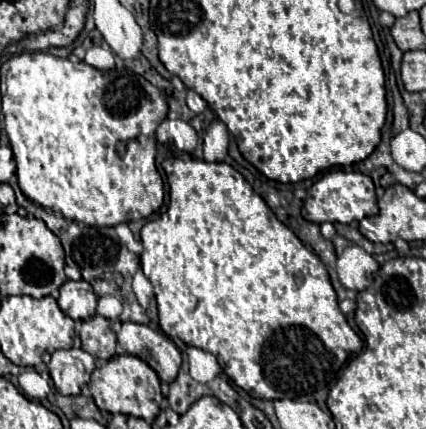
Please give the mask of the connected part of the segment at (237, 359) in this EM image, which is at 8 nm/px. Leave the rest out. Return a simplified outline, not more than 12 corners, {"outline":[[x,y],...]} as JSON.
{"outline":[[164,159],[160,327],[256,399],[362,339],[318,255],[228,163]]}

